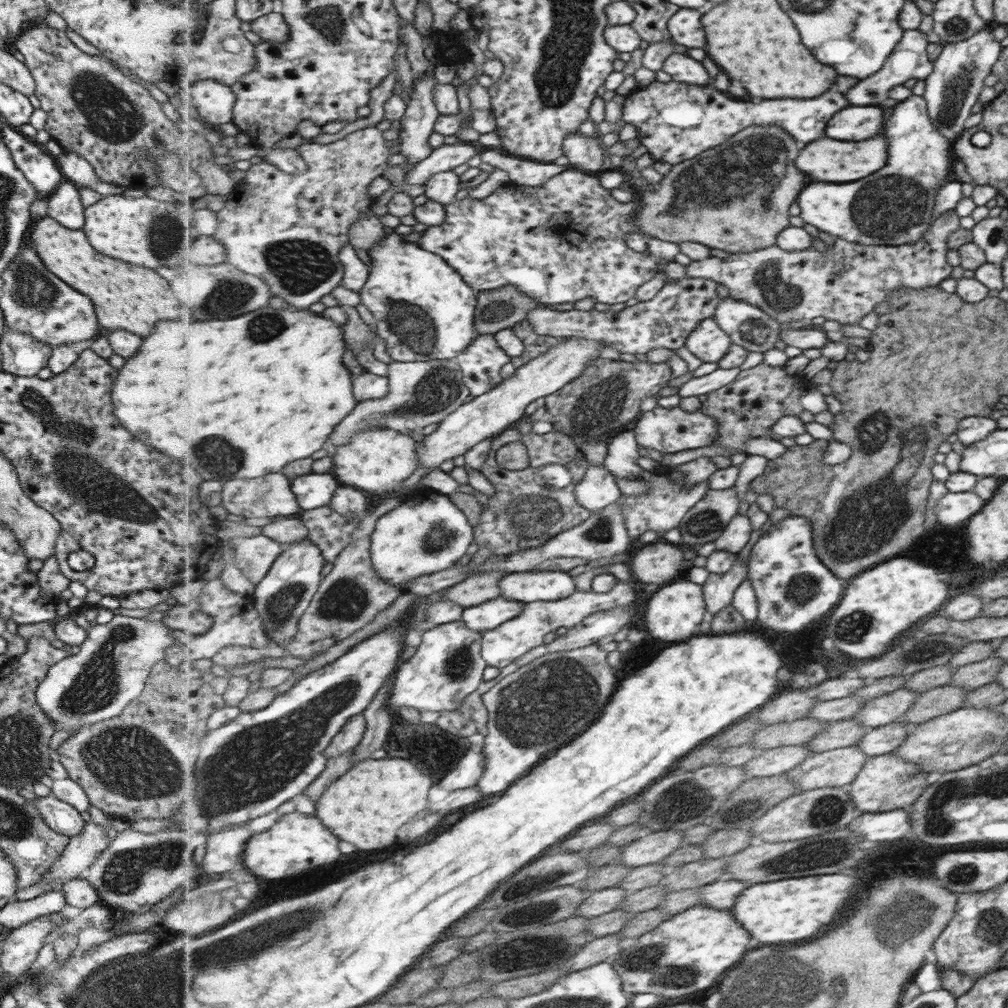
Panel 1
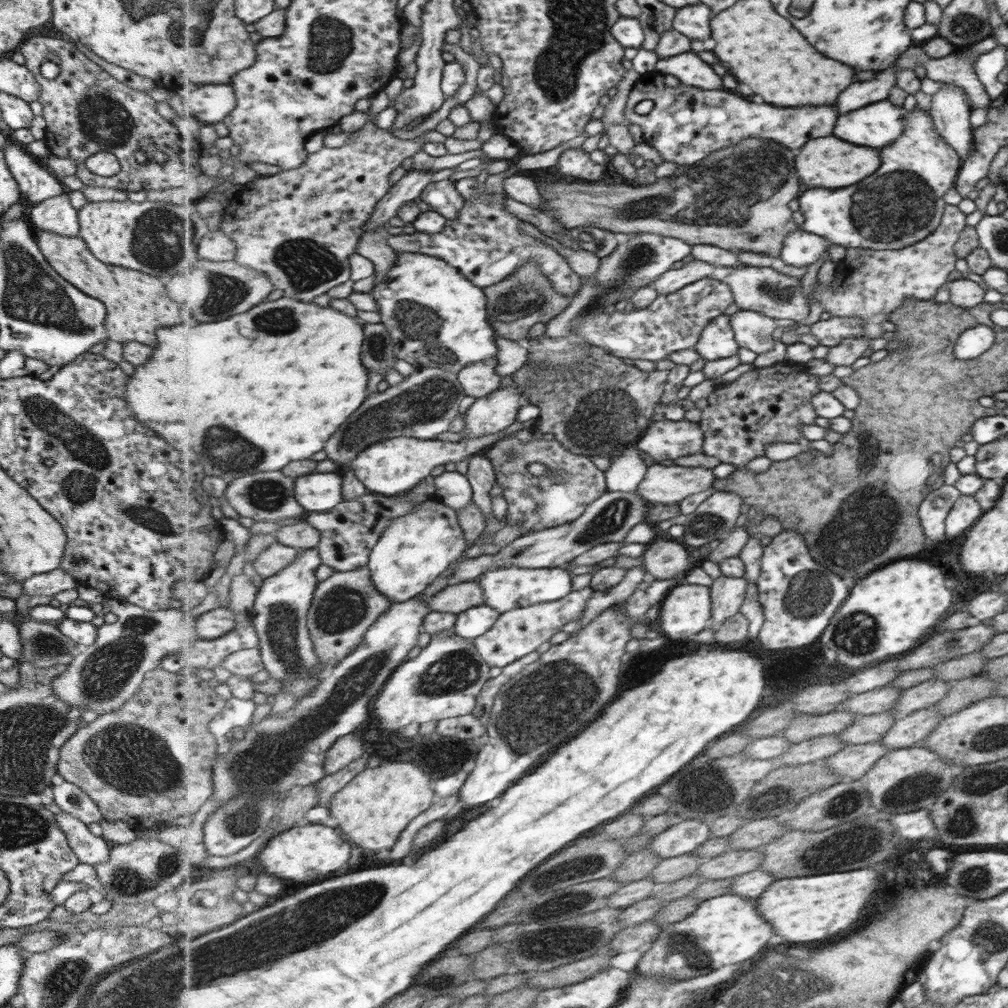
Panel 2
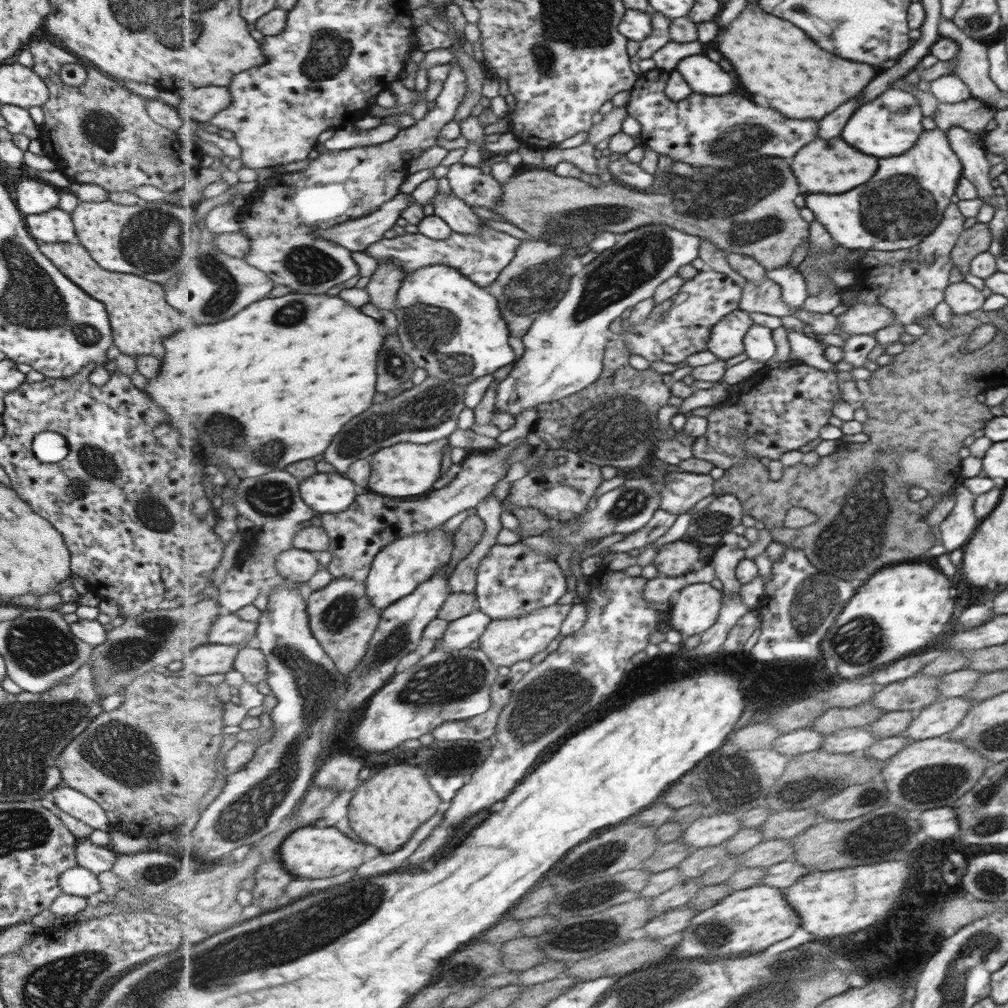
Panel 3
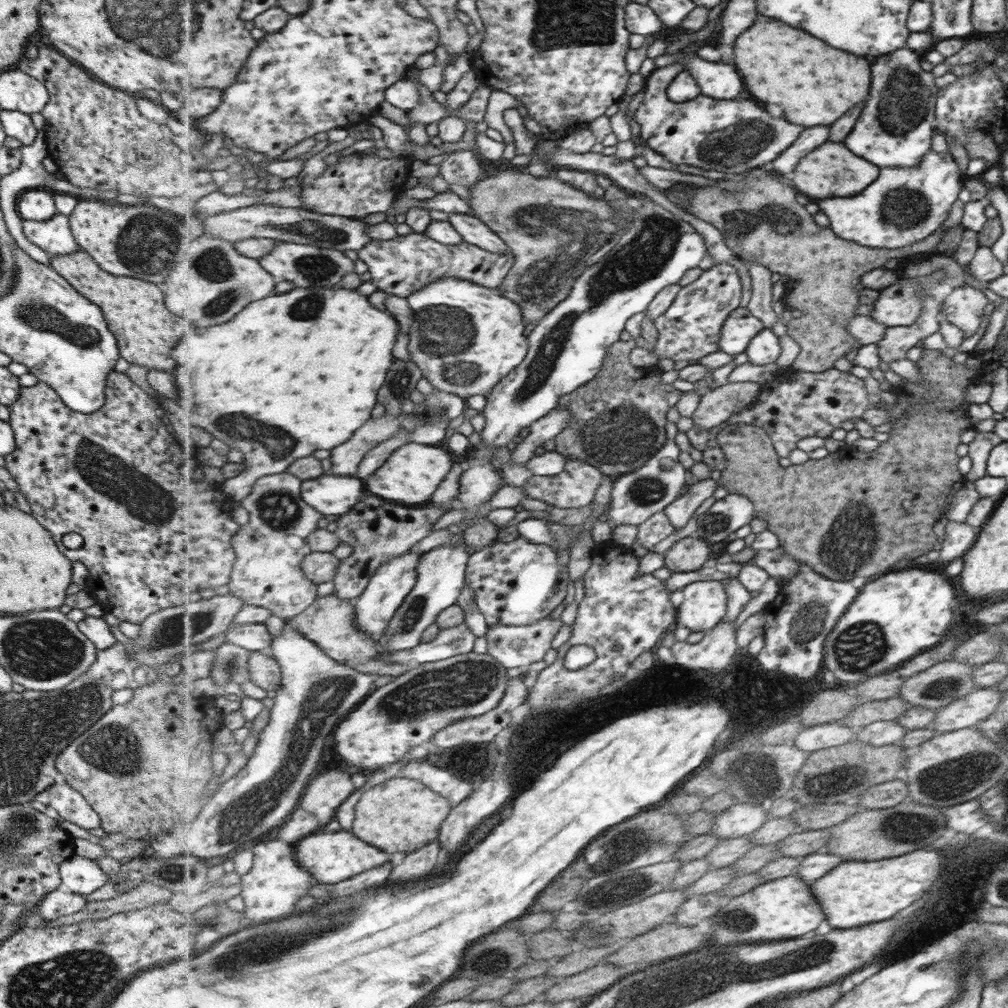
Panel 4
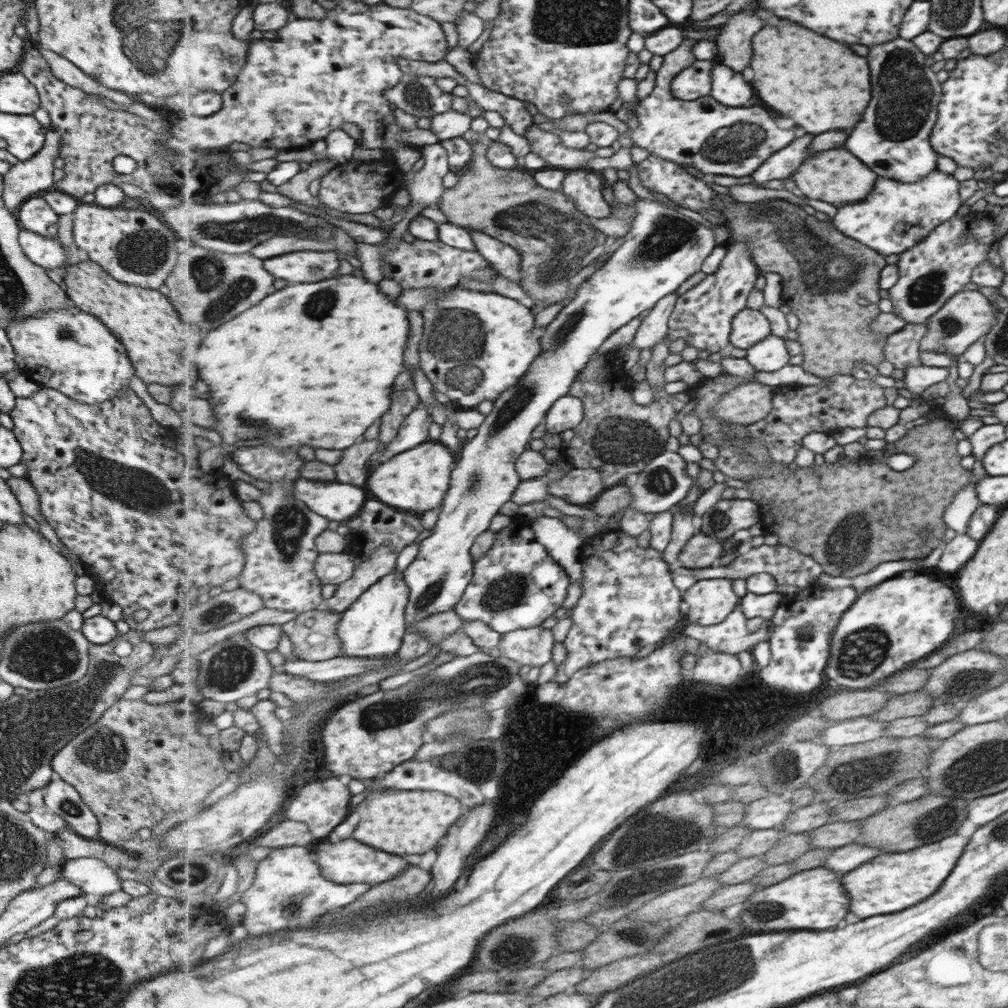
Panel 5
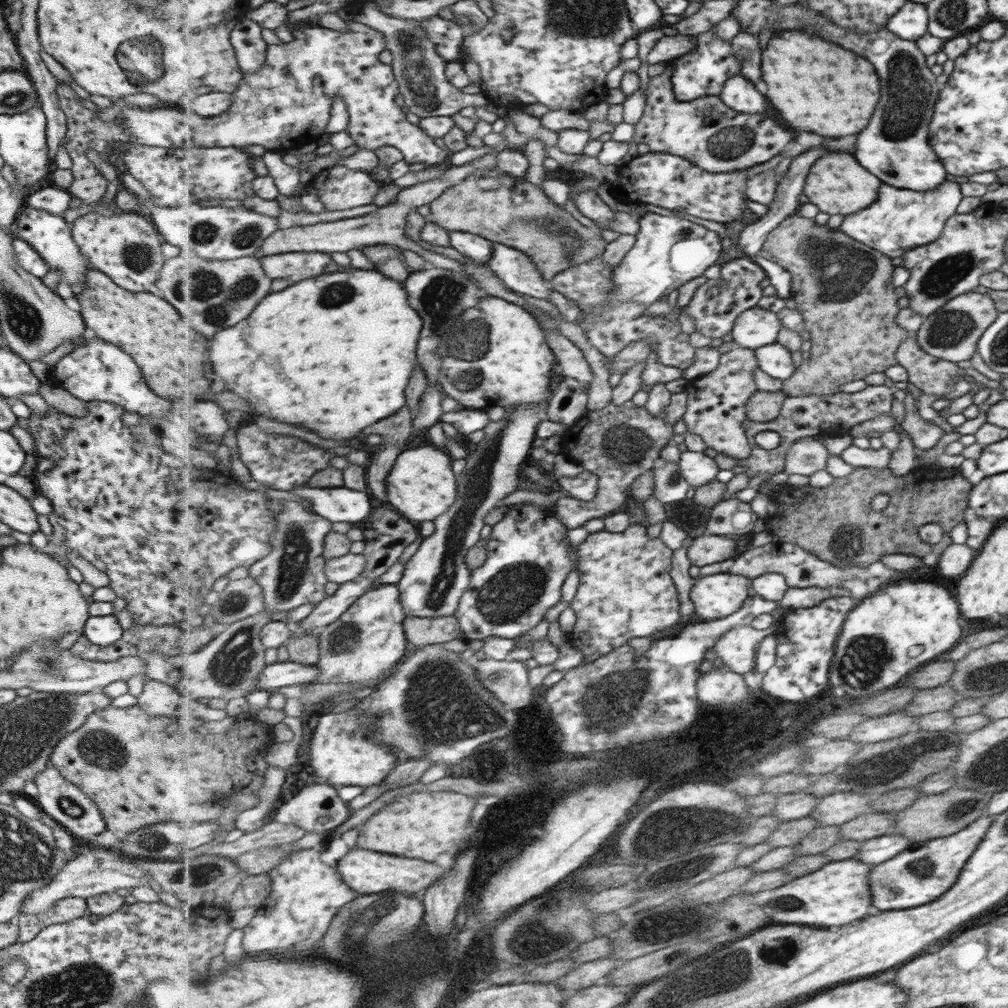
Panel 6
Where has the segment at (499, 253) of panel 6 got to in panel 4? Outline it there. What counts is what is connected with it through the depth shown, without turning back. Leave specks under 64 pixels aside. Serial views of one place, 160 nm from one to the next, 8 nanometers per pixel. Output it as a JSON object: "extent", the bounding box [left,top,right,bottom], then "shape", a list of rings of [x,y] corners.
{"extent":[448,214,510,253],"shape":[[[450,214],[448,221],[454,224],[465,242],[476,244],[489,252],[508,253],[510,246],[479,217],[469,214]]]}

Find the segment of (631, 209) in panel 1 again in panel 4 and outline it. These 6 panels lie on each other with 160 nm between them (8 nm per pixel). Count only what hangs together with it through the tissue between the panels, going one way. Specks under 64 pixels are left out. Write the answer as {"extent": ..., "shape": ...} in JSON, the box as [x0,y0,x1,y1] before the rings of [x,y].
{"extent":[357,232,515,299],"shape":[[[415,232],[404,236],[399,235],[393,240],[371,241],[357,254],[368,265],[372,284],[381,291],[406,299],[429,283],[447,277],[457,277],[497,290],[502,286],[503,280],[506,279],[515,262],[512,251],[489,252],[465,241],[458,245],[443,244],[425,233]]]}

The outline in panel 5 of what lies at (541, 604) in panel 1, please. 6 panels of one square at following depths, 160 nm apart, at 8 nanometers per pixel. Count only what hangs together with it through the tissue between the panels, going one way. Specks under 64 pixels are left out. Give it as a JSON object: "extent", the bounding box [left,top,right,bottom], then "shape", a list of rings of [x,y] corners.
{"extent":[498,626,555,666],"shape":[[[537,626],[502,634],[498,646],[501,656],[525,666],[543,666],[553,660],[555,638],[550,629]]]}

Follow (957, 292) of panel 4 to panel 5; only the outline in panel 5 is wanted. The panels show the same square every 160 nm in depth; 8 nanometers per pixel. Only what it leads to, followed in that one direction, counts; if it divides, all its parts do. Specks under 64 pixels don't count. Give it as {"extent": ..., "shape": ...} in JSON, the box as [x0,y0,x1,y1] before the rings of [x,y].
{"extent":[918,289,994,356],"shape":[[[964,289],[963,292],[950,296],[950,299],[927,319],[926,327],[928,329],[926,334],[922,336],[918,349],[947,356],[959,356],[965,352],[969,344],[982,339],[994,321],[992,303],[979,291]]]}

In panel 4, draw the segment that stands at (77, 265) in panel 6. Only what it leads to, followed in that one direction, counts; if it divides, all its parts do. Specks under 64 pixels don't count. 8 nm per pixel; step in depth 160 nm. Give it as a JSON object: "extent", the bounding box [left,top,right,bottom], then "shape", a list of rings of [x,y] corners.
{"extent":[17,188,55,221],"shape":[[[41,188],[23,191],[17,198],[17,214],[21,220],[42,221],[55,213],[54,193]]]}

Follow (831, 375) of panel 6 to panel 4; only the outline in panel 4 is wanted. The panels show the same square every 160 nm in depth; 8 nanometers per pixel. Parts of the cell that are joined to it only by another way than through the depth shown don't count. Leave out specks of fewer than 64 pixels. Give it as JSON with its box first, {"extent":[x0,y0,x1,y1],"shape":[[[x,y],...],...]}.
{"extent":[679,167,893,373],"shape":[[[767,167],[745,171],[741,176],[728,175],[719,182],[725,182],[725,184],[711,183],[702,187],[695,186],[694,195],[690,197],[690,208],[679,211],[690,212],[716,226],[723,233],[725,242],[740,258],[758,262],[773,273],[778,273],[779,276],[785,275],[788,278],[783,298],[787,298],[787,302],[794,304],[794,308],[803,310],[801,317],[787,323],[787,334],[791,335],[802,349],[792,367],[799,371],[814,373],[835,368],[835,360],[847,356],[852,349],[857,350],[863,346],[850,335],[846,328],[849,319],[855,316],[854,308],[860,305],[857,300],[861,290],[859,276],[873,268],[879,268],[885,260],[893,258],[893,254],[889,250],[875,250],[875,248],[855,244],[837,236],[838,233],[833,232],[830,226],[819,226],[813,214],[809,214],[807,208],[797,202],[797,190],[785,184],[783,176],[775,172],[767,172]]]}

